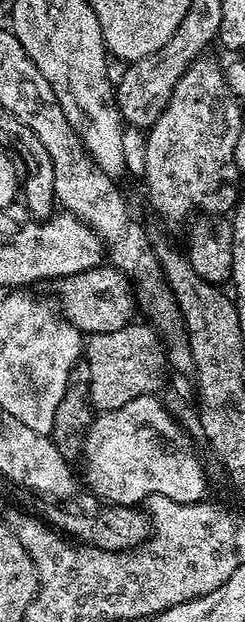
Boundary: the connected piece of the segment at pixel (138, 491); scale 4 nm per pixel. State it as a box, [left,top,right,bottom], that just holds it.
[81,394,207,506]

